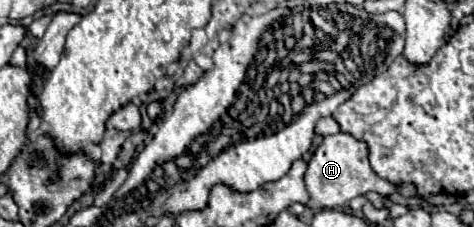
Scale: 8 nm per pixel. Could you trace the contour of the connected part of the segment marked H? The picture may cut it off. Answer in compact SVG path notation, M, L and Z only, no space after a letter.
M337 133L337 135L323 137L323 141L313 151L313 155L307 163L305 187L307 187L307 193L309 193L309 201L305 203L305 207L313 209L313 211L345 207L353 197L365 195L369 191L375 191L375 193L381 193L381 195L399 193L403 197L415 197L417 195L413 185L393 185L393 183L377 177L377 173L373 173L373 169L369 165L365 143L357 141L355 137L349 137L347 133Z

